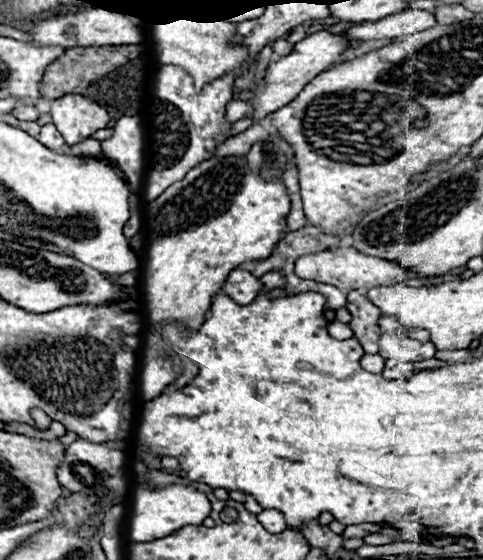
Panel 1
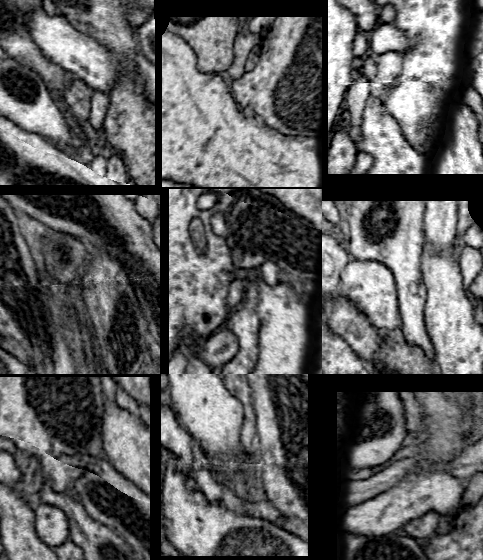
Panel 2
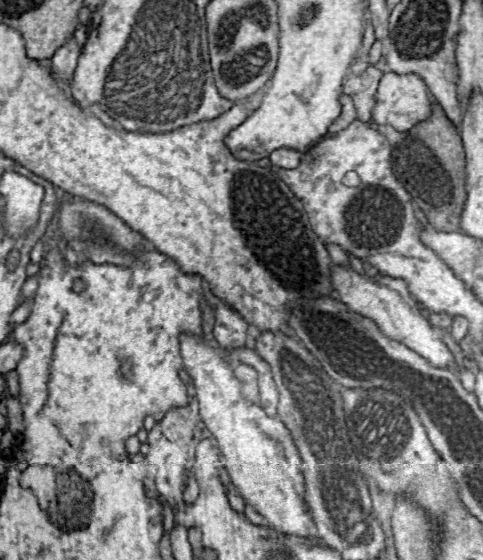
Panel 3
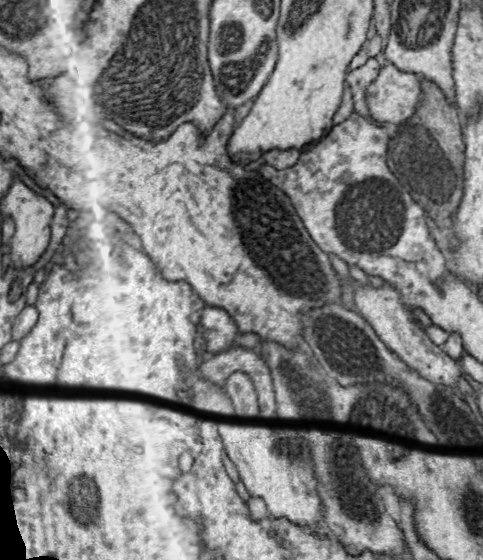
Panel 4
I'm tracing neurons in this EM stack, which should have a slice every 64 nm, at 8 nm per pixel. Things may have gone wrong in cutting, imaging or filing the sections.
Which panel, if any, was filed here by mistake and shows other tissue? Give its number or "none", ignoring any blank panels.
none

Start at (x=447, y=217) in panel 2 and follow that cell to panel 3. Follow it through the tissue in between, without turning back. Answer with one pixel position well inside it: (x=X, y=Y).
(x=474, y=46)

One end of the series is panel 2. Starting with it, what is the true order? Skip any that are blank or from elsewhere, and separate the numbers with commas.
2, 3, 4, 1

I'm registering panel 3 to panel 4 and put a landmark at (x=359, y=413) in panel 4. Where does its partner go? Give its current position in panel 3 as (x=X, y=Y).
(x=363, y=405)

